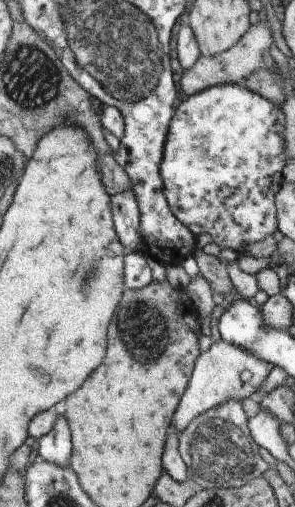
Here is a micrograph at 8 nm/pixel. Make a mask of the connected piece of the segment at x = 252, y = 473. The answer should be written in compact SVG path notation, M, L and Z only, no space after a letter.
M230 399L196 417L180 434L180 455L186 463L188 476L200 491L218 487L244 489L272 467L260 457L260 446L250 434L249 419L242 401Z

